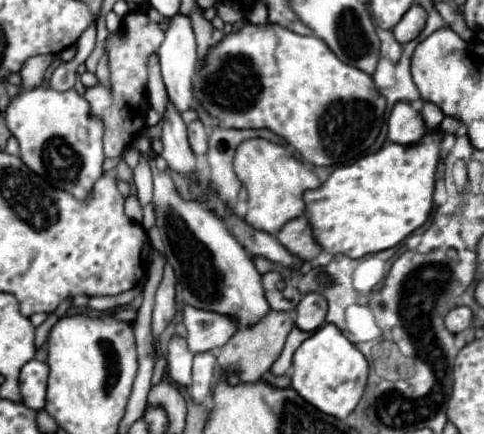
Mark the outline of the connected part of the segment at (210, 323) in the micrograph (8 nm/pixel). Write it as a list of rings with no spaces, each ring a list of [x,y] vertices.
[[[189,305],[183,307],[183,323],[187,327],[187,345],[193,353],[223,347],[239,329],[229,315],[217,315],[215,311],[201,311]]]

